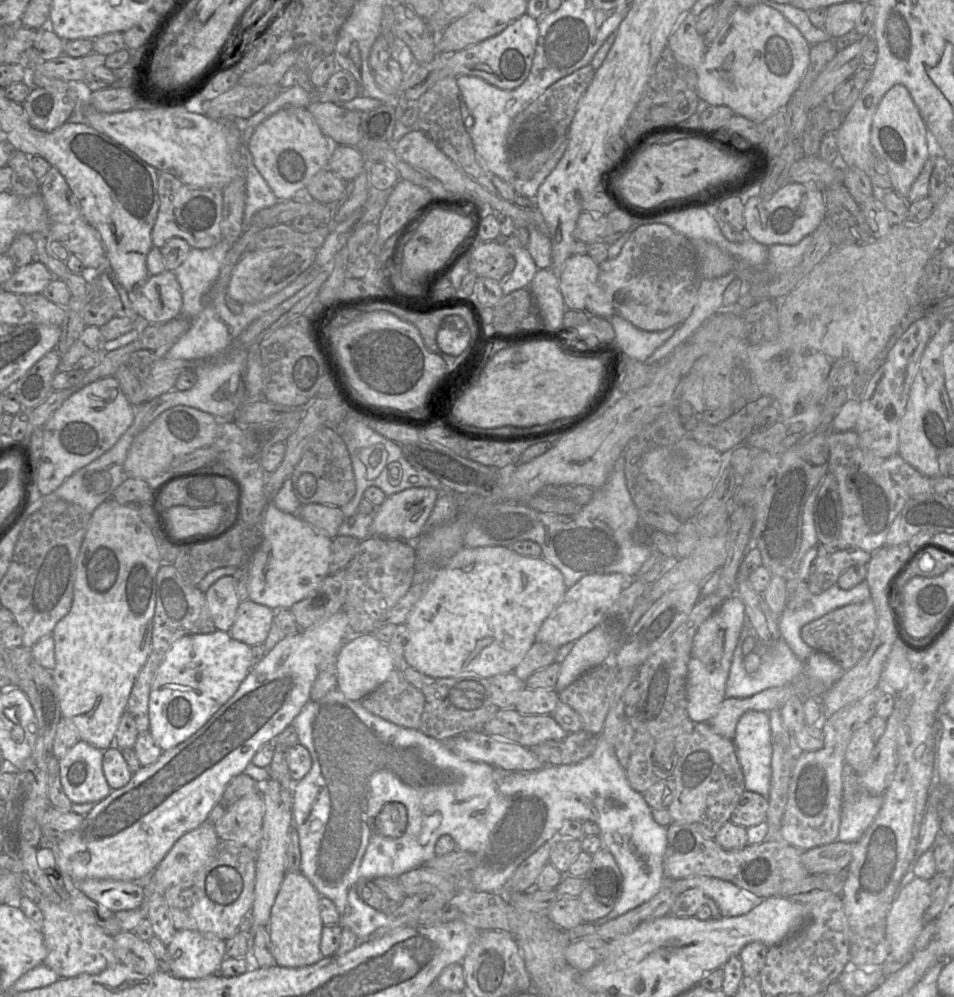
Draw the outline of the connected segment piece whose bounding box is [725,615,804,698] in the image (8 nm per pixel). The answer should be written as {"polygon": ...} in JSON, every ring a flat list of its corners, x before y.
{"polygon":[[745,615,744,626,740,632,739,639,733,652,729,676,726,682,726,698,747,698,766,689,789,684,799,678,803,671,804,663,798,659,783,638,780,637,770,645,760,644,757,639,757,647,755,651,752,652,758,653,761,664,755,673,747,673,743,663,745,656,742,652,742,644,743,641,752,633,753,629]]}

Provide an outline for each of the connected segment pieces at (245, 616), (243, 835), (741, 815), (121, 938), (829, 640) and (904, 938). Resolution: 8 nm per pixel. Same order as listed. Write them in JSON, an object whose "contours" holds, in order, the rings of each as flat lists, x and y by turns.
{"contours":[[[246,599,240,602,229,633,233,639,250,647,262,644,268,636,274,616,275,611,269,607]],[[261,793,247,794,213,825,216,835,220,841,234,841,257,852,262,839,264,813]],[[745,790,730,817,730,821,745,828,756,826,766,820,768,809,768,798,759,793]],[[120,932,112,937,119,962,142,974,152,974,159,970,147,941,140,939,134,932]],[[872,599,836,608,801,628,801,638,815,651,835,660,845,671,853,668,871,645,877,626,877,614]],[[915,878,898,889,886,917,886,939,890,957,896,962,908,962,914,943,925,926,924,913,931,904,928,880]]]}

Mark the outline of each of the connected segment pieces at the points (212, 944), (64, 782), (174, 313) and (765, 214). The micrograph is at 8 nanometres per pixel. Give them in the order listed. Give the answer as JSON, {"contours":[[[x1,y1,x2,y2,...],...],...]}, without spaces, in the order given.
{"contours":[[[192,930,176,931,167,946,170,973,180,979,200,979,218,973,225,954,225,940]],[[82,740,58,760,61,785,71,803,98,803,112,791,103,773,102,760,103,751]],[[164,270,128,291,137,314,148,324,167,322,181,315,181,288,173,271]],[[787,182,769,198,750,196,744,204,747,236,767,246,792,245,812,235,826,217,822,188,815,183]]]}

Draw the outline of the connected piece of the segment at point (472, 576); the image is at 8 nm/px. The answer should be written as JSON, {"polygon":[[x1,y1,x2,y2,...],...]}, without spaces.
{"polygon":[[507,546,463,547,435,571,427,591,414,605,407,617,405,624,408,629,408,642,403,655,405,663,407,666,432,678,479,676,490,679,500,674,511,673,535,643,536,633,540,626,561,603,566,591,567,587,562,573,542,556,519,555]]}

